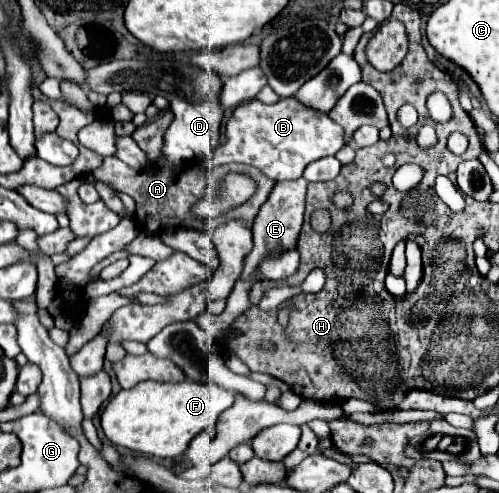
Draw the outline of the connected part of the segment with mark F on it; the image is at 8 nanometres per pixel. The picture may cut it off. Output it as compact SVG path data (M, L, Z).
M142 381L132 389L122 389L112 401L106 405L100 425L104 435L116 445L116 447L126 447L130 451L154 457L154 459L174 459L180 457L188 443L204 429L210 429L216 425L218 415L228 409L234 403L234 395L228 393L226 389L214 385L214 383L204 383L196 385L194 381L182 381L180 385L162 385L158 381Z

